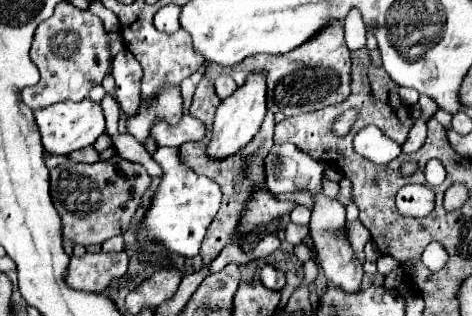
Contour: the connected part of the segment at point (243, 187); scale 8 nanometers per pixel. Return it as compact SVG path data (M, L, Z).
M268 113L266 119L264 119L264 125L260 129L260 135L256 135L256 139L244 147L244 151L240 155L234 155L232 159L224 159L224 163L212 163L210 159L204 159L204 143L208 143L208 139L202 139L202 141L188 141L180 147L180 159L192 167L196 173L202 173L210 179L214 179L220 189L222 189L222 205L220 205L220 211L218 215L214 217L214 221L210 223L208 231L206 231L206 237L202 241L202 247L200 247L200 255L202 255L202 267L208 269L208 265L218 257L218 253L230 245L230 243L238 243L238 219L240 219L240 213L244 209L244 203L252 197L254 193L254 187L256 185L266 185L264 183L264 155L268 155L270 147L272 147L272 135L274 135L274 115Z

